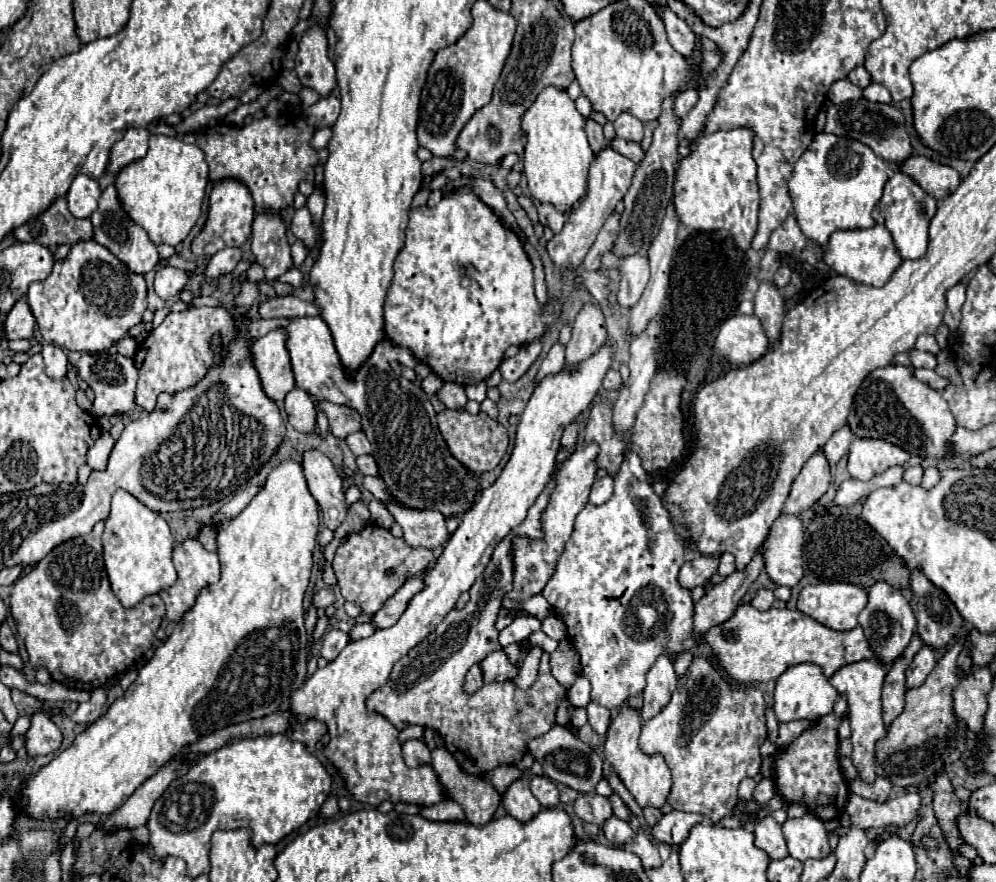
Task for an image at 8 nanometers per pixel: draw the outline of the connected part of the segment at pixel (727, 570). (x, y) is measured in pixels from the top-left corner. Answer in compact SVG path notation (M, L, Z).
M722 553L718 573L720 573L722 577L728 577L728 575L734 573L734 571L736 571L736 567L734 567L734 555L730 555L730 553Z

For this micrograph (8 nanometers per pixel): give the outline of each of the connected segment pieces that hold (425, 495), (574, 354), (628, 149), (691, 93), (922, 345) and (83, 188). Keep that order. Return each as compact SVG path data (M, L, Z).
M322 317L292 319L286 333L296 385L316 399L346 405L360 413L362 431L372 443L372 457L380 469L378 477L386 483L386 489L396 503L412 509L440 511L444 517L456 517L466 513L478 501L478 475L472 475L464 465L460 467L460 461L450 453L438 431L430 397L408 379L404 381L404 377L396 375L390 367L390 361L396 357L406 357L408 363L412 361L418 365L420 361L412 351L384 337L356 371L346 373L334 347L332 333Z
M586 303L572 323L572 339L566 345L566 367L592 357L606 339L604 315L598 305Z
M614 139L612 143L612 149L616 149L620 155L632 159L634 163L640 163L644 159L644 151L640 147L640 143L632 143L632 141L626 141L626 139Z
M688 89L688 91L682 91L680 95L676 95L674 99L674 113L678 119L684 119L684 115L688 115L688 111L696 105L698 101L698 91L694 89Z
M920 335L918 341L916 341L916 349L918 349L918 351L928 351L928 353L932 353L932 355L940 353L940 347L938 347L934 335Z
M82 173L74 179L74 183L66 195L68 209L78 219L90 217L98 207L98 199L100 199L98 181L90 179L88 175L82 175Z

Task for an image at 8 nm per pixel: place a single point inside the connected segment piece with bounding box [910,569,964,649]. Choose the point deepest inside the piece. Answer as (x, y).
(939, 622)

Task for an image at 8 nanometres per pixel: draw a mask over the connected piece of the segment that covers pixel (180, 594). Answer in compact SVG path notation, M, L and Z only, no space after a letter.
M192 537L192 539L186 539L184 543L180 543L178 547L174 547L174 567L178 571L178 581L172 587L160 591L160 597L166 605L166 617L170 621L180 621L180 617L194 605L200 589L206 585L212 585L220 579L220 563L218 563L216 553L206 551L202 547L202 543L196 537Z

